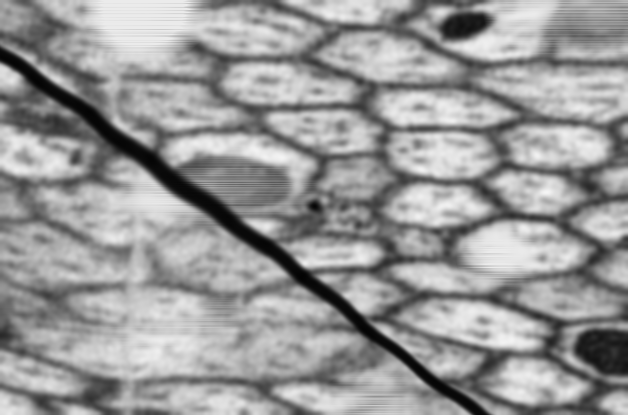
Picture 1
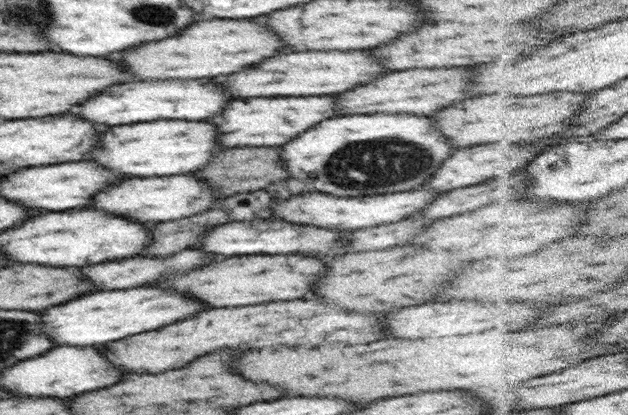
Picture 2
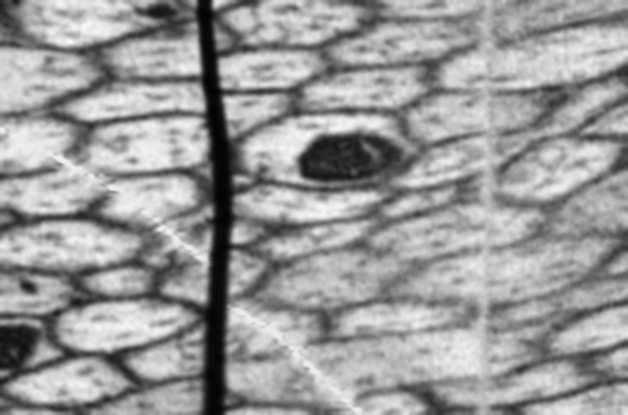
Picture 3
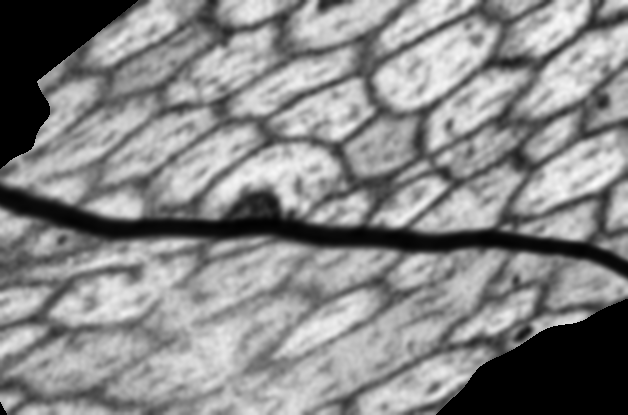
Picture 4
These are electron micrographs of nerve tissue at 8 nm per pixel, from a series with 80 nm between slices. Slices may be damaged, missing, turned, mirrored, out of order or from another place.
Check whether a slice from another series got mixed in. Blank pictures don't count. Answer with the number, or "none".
none

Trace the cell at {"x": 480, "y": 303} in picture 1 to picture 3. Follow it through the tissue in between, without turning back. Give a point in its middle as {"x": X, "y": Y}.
{"x": 102, "y": 328}

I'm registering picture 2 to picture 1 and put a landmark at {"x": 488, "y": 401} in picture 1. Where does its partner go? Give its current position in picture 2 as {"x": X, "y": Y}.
{"x": 129, "y": 387}

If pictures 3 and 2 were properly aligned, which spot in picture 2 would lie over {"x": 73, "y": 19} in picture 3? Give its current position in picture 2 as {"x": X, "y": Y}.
{"x": 65, "y": 24}

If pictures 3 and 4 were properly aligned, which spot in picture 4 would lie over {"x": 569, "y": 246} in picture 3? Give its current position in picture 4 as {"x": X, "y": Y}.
{"x": 124, "y": 379}

